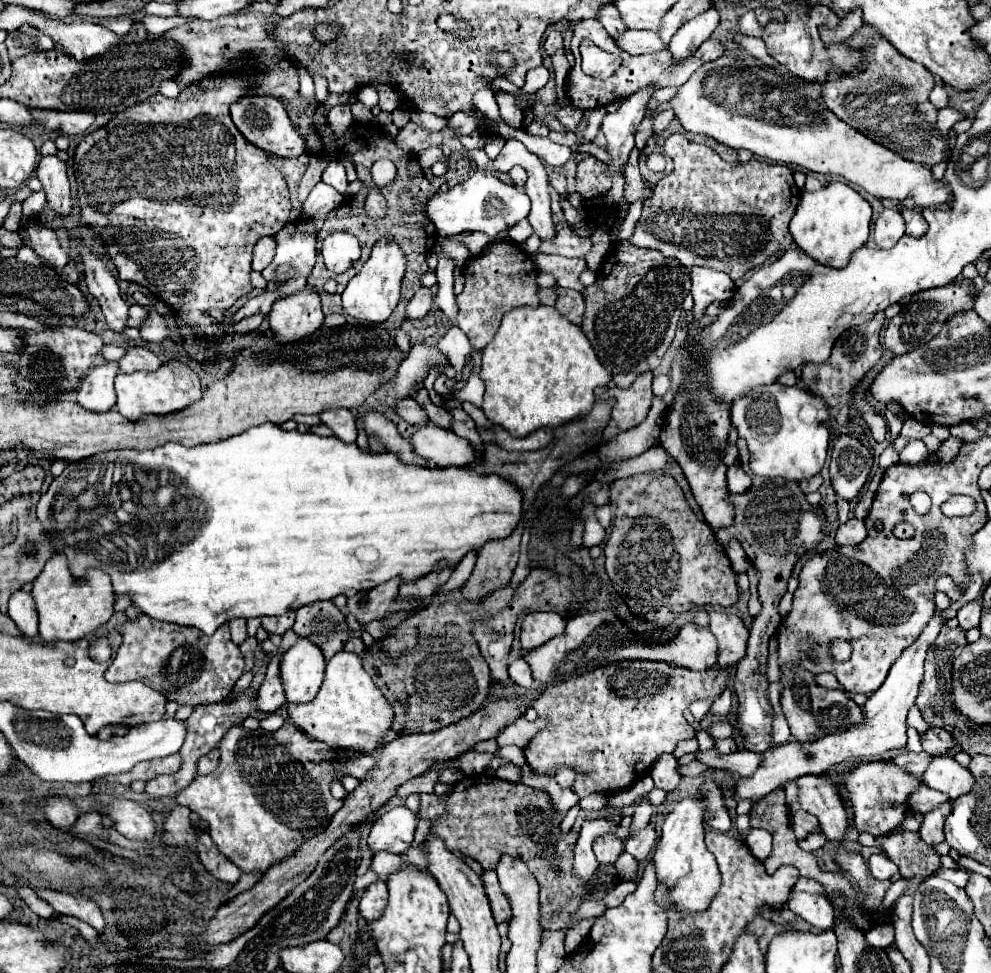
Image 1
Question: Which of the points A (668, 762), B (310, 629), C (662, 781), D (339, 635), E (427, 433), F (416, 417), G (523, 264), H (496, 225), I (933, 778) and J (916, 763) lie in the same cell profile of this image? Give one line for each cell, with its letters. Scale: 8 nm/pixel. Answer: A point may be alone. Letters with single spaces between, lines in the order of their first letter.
A C
B D
E
F
G
H
I
J

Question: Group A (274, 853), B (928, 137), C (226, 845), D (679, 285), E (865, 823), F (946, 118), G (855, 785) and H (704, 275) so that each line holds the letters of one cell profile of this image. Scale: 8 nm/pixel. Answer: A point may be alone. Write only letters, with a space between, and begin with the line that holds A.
A C
B
D
E G
F
H

